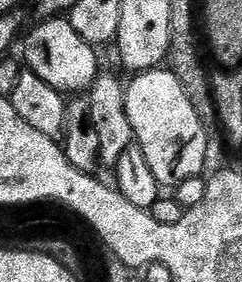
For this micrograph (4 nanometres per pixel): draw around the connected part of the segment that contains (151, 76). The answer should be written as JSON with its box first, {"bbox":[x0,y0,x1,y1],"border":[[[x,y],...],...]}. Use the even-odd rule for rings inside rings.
{"bbox":[126,69,210,189],"border":[[[167,69],[141,71],[133,79],[136,80],[126,87],[126,117],[130,117],[134,142],[146,153],[161,188],[175,189],[190,177],[204,175],[210,133],[202,125],[182,82]]]}

